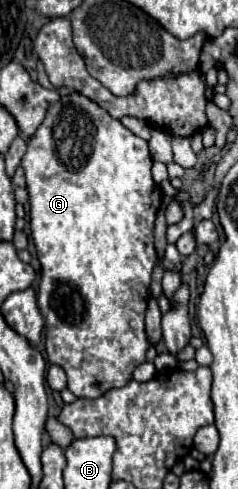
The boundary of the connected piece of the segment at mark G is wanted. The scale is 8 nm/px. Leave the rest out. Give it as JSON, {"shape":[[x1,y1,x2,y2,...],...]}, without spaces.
{"shape":[[83,94,63,96,59,102,51,104,43,124,35,132,35,136,27,144,27,152,21,160,21,166,27,176,27,192,29,192,29,222,31,222,31,236,35,242,37,258,41,264,41,284,39,284,39,310,45,318,45,350,49,364,57,364,67,374,67,388,77,398,99,398,101,394,127,386,133,378,133,370,145,362,147,352,147,336,145,336,145,312,149,302,149,282,151,272,157,262,157,254,153,248,153,222,155,214,161,206,161,188,151,178,151,154,147,142,131,134,119,120,111,118,99,104,89,100]]}

